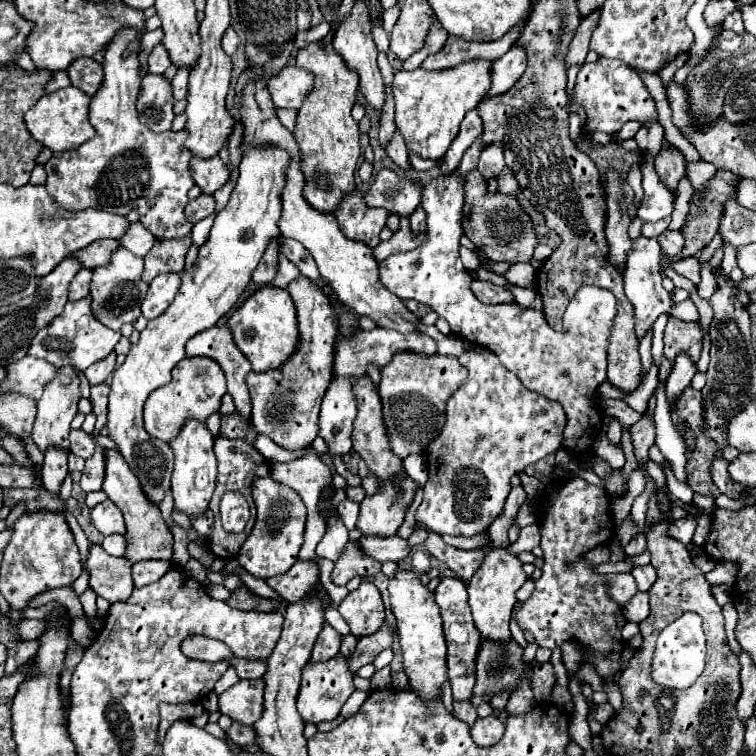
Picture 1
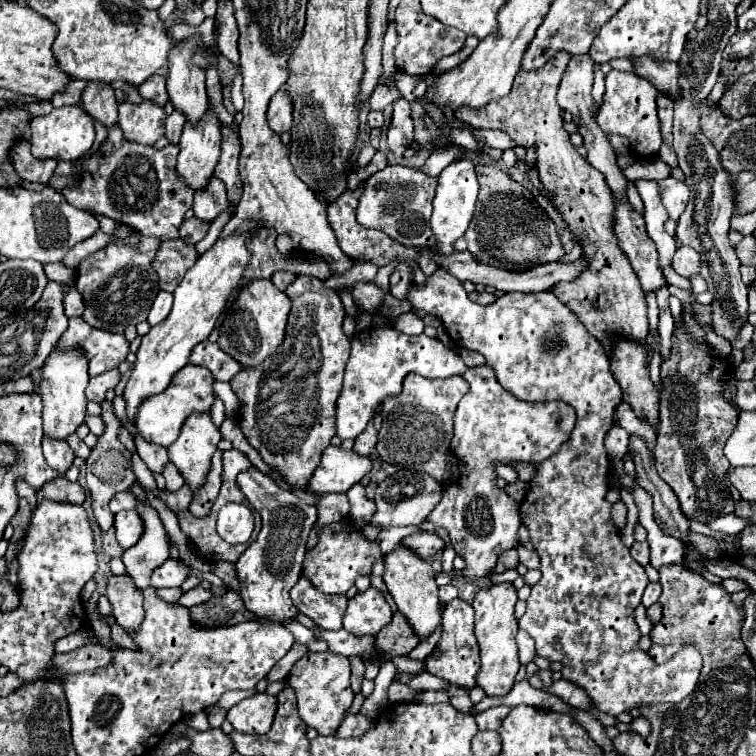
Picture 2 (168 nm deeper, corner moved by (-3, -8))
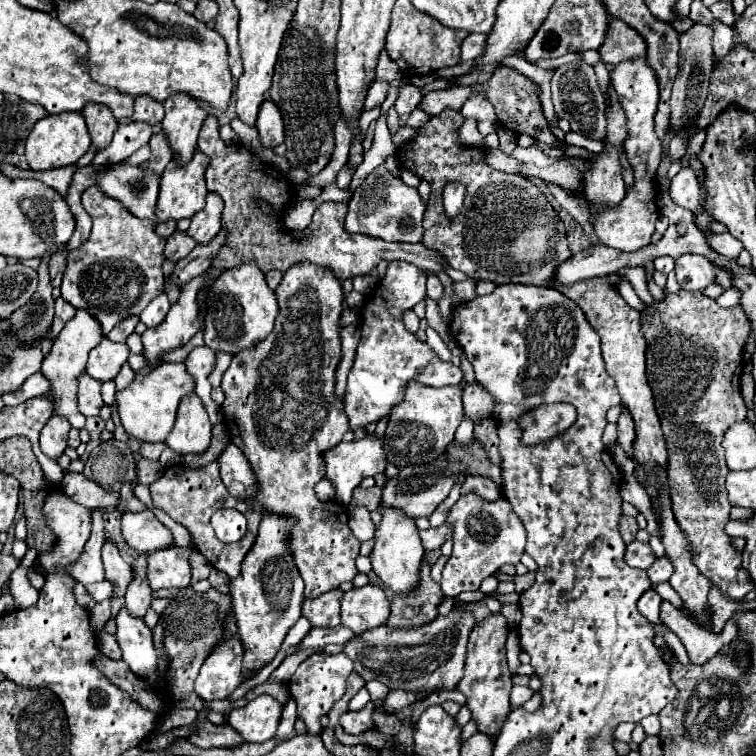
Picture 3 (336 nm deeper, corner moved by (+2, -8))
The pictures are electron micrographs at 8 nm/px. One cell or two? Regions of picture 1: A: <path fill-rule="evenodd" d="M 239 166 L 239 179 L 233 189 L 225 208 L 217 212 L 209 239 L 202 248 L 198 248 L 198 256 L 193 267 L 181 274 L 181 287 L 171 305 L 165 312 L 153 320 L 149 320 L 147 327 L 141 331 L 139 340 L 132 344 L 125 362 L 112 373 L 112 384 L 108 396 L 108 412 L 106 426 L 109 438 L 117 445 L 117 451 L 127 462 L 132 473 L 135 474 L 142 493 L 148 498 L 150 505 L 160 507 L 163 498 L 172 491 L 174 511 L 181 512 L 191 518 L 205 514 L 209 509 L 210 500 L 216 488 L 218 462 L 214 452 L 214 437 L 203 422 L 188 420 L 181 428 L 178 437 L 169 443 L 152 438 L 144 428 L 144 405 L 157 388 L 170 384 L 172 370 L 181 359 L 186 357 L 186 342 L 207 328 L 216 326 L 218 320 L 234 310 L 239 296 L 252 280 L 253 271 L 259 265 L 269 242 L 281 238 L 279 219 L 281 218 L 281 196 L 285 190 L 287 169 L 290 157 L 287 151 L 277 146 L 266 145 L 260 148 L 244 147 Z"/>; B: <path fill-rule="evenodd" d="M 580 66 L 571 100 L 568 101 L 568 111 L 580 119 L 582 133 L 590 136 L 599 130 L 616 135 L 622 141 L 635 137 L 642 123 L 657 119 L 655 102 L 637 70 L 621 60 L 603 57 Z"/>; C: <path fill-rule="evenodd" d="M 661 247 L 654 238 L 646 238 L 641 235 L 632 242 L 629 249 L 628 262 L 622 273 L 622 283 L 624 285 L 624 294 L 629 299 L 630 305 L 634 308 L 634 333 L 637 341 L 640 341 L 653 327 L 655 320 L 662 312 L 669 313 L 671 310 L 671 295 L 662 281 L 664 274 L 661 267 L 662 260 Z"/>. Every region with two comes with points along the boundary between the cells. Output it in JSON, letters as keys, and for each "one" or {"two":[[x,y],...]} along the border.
{"A":{"two":[[168,443],[173,454],[173,469],[170,478],[171,490]]},"B":{"two":[[641,123],[630,119],[616,134]]},"C":"one"}

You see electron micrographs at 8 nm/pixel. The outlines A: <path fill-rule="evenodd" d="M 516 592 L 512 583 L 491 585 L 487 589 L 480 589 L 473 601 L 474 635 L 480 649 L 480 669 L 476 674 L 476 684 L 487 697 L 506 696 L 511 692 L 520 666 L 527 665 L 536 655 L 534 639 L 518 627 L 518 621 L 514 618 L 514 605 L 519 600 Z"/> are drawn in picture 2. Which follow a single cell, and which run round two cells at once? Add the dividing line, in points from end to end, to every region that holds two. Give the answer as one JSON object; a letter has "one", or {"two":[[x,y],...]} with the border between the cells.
{"A":{"two":[[519,628],[515,632],[514,641],[517,648],[517,660],[521,664]]}}

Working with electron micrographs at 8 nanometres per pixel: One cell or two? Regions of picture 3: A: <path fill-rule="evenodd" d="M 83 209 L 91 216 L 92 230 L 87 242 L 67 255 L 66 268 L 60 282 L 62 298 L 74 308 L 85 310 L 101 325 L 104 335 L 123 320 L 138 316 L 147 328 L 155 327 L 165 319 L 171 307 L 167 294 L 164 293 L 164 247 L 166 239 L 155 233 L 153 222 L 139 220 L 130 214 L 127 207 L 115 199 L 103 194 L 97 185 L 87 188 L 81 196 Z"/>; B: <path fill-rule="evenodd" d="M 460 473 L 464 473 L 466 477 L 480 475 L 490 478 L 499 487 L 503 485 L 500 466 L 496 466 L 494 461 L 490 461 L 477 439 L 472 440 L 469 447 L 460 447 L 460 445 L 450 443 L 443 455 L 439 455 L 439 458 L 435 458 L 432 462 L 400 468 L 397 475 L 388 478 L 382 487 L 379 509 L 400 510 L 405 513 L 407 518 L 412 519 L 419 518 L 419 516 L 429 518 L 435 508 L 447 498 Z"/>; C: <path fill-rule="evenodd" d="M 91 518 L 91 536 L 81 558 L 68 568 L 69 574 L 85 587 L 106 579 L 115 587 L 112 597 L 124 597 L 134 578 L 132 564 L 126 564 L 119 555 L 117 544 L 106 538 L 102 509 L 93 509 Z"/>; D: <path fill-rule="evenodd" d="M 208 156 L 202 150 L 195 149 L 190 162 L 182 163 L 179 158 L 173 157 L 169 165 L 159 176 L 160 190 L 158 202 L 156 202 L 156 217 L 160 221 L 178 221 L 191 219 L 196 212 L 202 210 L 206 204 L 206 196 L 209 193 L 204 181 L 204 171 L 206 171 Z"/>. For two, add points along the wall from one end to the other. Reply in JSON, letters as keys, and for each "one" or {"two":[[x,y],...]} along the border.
{"A":{"two":[[163,293],[160,292],[140,312],[140,316]]},"B":"one","C":{"two":[[106,538],[101,546],[101,560],[105,578]]},"D":"one"}

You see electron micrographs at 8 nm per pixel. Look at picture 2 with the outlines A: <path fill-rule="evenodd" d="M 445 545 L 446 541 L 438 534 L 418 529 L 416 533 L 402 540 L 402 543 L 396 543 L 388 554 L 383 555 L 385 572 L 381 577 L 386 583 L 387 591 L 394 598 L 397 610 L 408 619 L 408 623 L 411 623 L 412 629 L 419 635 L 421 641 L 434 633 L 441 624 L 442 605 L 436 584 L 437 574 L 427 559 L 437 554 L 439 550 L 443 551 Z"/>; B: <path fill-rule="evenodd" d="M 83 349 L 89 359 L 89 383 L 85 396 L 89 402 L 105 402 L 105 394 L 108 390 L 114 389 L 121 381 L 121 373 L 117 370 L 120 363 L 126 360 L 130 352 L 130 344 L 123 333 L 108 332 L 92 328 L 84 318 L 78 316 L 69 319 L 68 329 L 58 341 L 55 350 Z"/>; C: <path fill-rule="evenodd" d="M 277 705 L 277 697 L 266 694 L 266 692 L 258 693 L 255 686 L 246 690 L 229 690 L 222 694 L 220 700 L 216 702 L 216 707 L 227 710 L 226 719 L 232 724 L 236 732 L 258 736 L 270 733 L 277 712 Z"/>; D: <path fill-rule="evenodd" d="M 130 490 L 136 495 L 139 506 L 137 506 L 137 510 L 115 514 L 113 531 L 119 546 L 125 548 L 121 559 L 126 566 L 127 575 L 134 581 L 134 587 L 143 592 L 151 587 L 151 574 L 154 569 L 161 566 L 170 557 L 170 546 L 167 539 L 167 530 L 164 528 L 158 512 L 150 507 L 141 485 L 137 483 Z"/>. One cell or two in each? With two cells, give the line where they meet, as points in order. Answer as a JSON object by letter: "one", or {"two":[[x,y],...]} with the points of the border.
{"A":{"two":[[400,543],[407,545],[426,560]]},"B":{"two":[[116,369],[113,367],[89,377]]},"C":{"two":[[257,693],[243,698],[227,710]]},"D":{"two":[[137,510],[137,513],[142,518],[143,531],[135,544],[125,549]]}}

